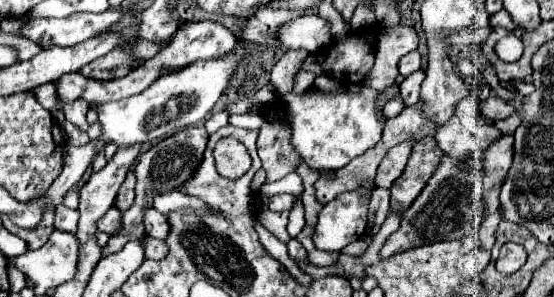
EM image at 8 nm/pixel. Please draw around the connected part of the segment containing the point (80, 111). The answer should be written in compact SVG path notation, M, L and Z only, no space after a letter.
M77 100L77 102L73 102L73 104L65 104L65 106L63 106L63 112L65 112L67 122L71 122L71 124L75 124L79 130L87 132L87 130L89 130L89 122L87 122L87 118L85 118L87 108L89 108L89 106L87 106L87 102L83 102L83 100Z

